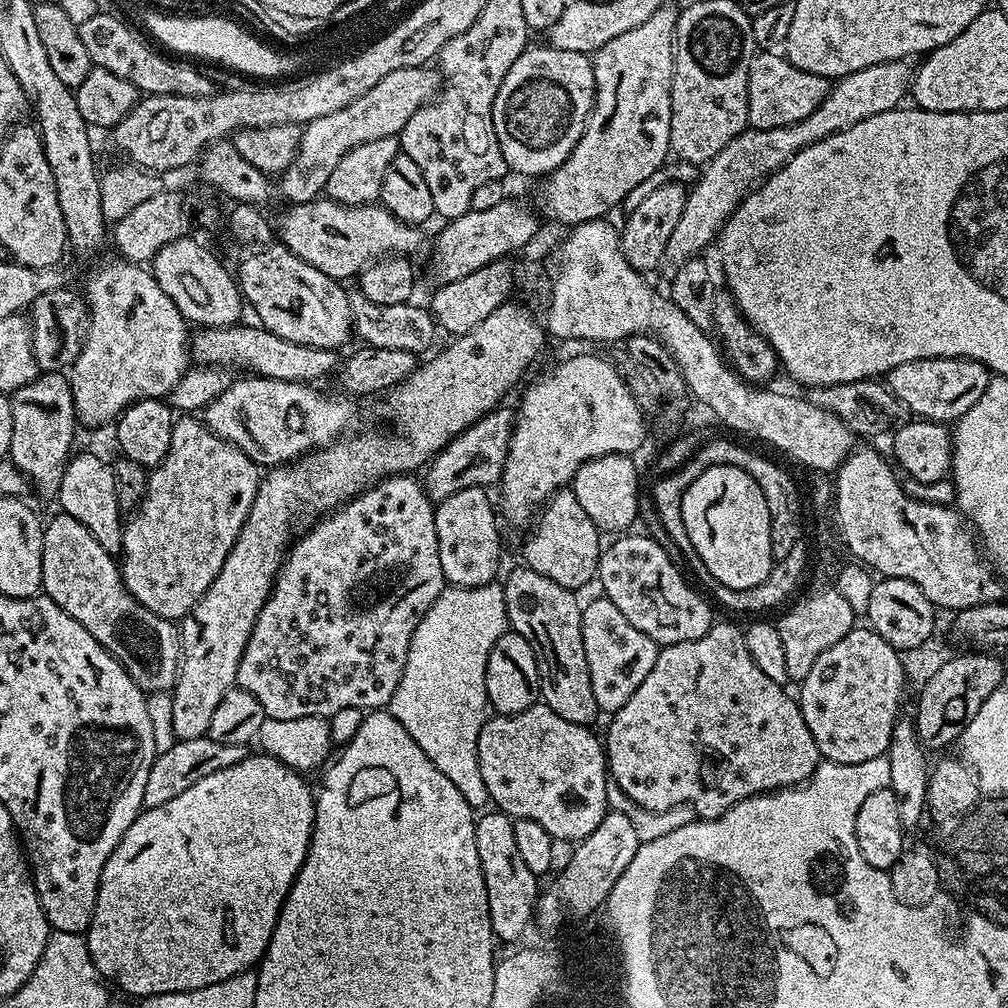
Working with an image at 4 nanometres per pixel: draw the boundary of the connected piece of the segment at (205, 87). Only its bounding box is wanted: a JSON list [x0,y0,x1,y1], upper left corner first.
[76,10,214,98]

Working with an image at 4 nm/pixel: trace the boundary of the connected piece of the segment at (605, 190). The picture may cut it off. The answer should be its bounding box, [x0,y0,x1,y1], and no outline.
[539,6,678,226]

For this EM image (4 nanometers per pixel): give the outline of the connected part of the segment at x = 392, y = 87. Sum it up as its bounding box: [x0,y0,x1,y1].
[279,66,441,205]

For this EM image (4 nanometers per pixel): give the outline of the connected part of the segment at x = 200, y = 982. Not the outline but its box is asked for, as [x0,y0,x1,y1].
[86,754,316,998]

